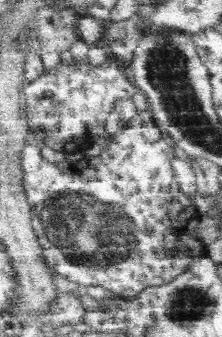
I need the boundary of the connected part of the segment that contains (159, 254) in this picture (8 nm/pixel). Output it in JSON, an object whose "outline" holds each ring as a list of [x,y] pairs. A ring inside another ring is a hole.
{"outline":[[[146,111],[141,115],[137,115],[125,129],[110,135],[107,144],[101,148],[101,153],[97,157],[85,156],[75,163],[58,162],[56,164],[45,160],[41,156],[43,147],[47,145],[47,132],[45,130],[30,130],[26,135],[25,145],[20,153],[20,172],[22,173],[22,186],[26,193],[29,205],[31,206],[32,224],[37,234],[39,243],[43,246],[43,253],[51,269],[55,273],[59,273],[61,277],[77,283],[82,287],[89,285],[99,285],[108,291],[112,291],[120,298],[134,298],[143,291],[143,289],[151,286],[159,286],[169,283],[175,279],[193,260],[202,258],[206,255],[205,244],[201,240],[201,236],[197,233],[197,225],[199,224],[200,215],[193,199],[189,199],[183,195],[180,185],[177,183],[176,175],[172,168],[172,161],[176,158],[173,148],[167,145],[167,137],[163,137],[165,133],[161,133],[157,129],[157,124],[152,117],[151,111]]]}

